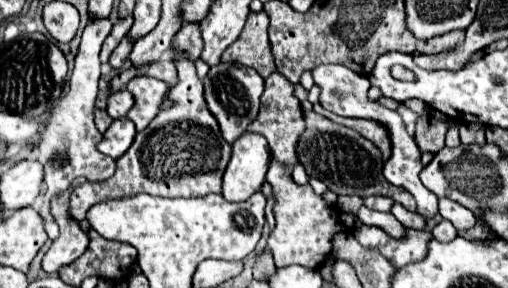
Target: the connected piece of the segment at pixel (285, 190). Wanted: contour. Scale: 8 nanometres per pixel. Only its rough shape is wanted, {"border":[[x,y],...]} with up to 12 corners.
{"border":[[272,158],[276,268],[316,270],[342,228],[340,212],[294,166]]}

